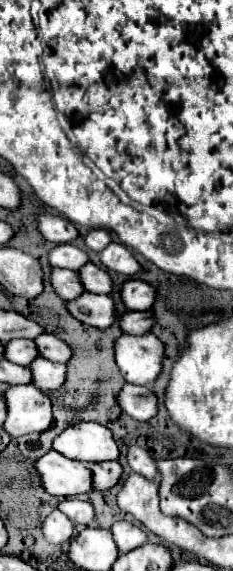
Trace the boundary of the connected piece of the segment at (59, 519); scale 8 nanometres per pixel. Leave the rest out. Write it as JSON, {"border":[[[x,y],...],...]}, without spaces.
{"border":[[[54,510],[46,520],[44,520],[44,536],[50,544],[54,546],[60,546],[60,544],[66,544],[70,542],[70,538],[74,536],[74,524],[68,520],[66,514],[62,514],[60,510]]]}

